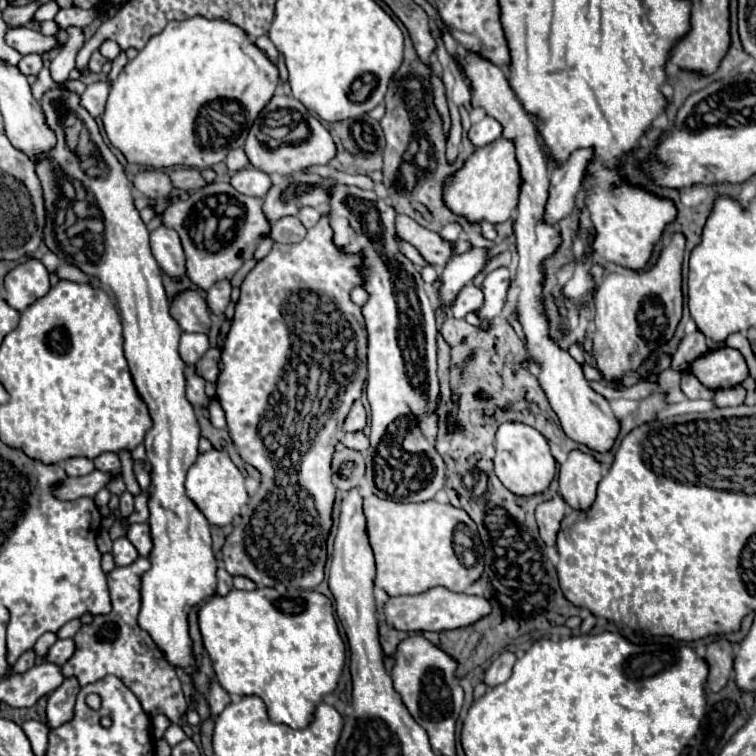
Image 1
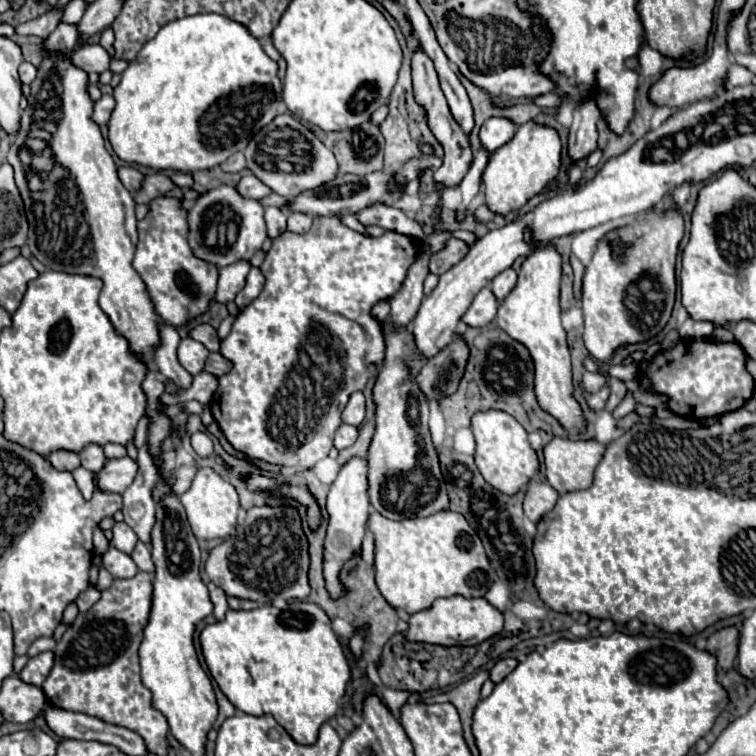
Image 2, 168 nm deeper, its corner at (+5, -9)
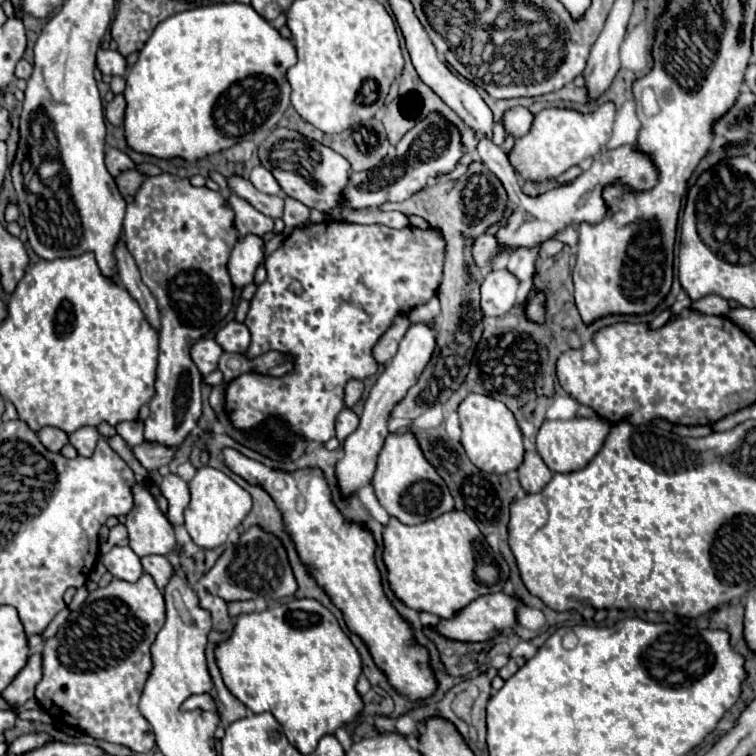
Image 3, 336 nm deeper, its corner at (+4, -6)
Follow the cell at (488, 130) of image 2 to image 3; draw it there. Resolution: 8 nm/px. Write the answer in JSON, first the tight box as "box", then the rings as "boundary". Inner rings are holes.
{"box":[502,106,534,138],"boundary":[[[516,106],[516,108],[510,108],[504,116],[502,116],[502,122],[506,126],[506,132],[508,134],[514,134],[516,138],[522,138],[530,132],[530,126],[532,126],[532,120],[534,120],[534,114],[524,108],[524,106]]]}

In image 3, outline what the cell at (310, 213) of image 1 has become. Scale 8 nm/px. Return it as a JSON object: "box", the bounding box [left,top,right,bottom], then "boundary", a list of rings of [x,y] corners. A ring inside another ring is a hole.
{"box":[284,196,310,226],"boundary":[[[284,196],[284,224],[286,226],[304,226],[310,218],[310,208],[304,206],[302,202],[290,198],[290,196]]]}

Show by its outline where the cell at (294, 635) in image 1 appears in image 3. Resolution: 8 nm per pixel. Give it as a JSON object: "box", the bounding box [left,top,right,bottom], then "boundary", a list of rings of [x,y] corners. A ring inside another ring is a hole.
{"box":[216,598,364,754],"boundary":[[[294,598],[272,610],[238,616],[232,638],[216,648],[216,662],[230,692],[254,714],[270,712],[300,754],[310,754],[322,736],[334,734],[338,728],[354,722],[364,710],[364,702],[356,690],[356,682],[362,674],[360,656],[334,614],[310,598]]]}

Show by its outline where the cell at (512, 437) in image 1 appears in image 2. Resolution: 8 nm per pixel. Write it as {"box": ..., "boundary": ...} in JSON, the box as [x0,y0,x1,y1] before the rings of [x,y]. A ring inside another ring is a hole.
{"box":[473,411,539,495],"boundary":[[[485,411],[477,413],[473,419],[473,433],[477,439],[475,463],[483,475],[483,479],[493,485],[497,491],[505,495],[515,495],[521,491],[537,473],[539,473],[539,457],[533,451],[527,431],[505,411]]]}

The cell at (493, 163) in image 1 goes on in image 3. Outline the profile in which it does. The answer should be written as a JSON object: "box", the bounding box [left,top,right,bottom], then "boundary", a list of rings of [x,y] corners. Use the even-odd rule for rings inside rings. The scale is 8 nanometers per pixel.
{"box":[510,102,616,182],"boundary":[[[604,102],[594,112],[588,114],[568,108],[546,108],[536,114],[532,132],[516,140],[516,146],[510,152],[510,164],[524,180],[540,180],[540,182],[550,180],[566,172],[570,166],[594,158],[612,136],[614,116],[616,116],[614,102]]]}

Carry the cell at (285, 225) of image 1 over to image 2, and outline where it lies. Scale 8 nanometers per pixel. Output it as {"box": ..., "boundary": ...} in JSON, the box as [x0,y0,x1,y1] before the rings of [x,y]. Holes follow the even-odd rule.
{"box":[265,207,287,239],"boundary":[[[265,207],[265,221],[271,239],[277,239],[287,231],[287,213],[283,213],[279,207]]]}

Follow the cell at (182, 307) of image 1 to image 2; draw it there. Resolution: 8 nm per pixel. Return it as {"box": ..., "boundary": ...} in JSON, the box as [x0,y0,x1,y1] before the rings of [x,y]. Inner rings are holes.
{"box":[189,323,221,351],"boundary":[[[207,323],[193,327],[193,329],[189,331],[189,337],[193,337],[193,339],[199,341],[199,343],[203,343],[209,351],[217,351],[217,349],[219,349],[219,343],[221,343],[219,337],[217,337],[217,331],[215,331],[211,325],[207,325]]]}

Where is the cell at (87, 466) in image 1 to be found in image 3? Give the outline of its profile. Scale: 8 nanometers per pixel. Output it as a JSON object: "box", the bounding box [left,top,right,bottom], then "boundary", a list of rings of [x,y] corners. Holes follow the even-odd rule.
{"box":[38,426,68,452],"boundary":[[[44,426],[38,430],[38,438],[46,448],[52,448],[52,452],[60,452],[64,444],[68,444],[68,436],[54,426]]]}

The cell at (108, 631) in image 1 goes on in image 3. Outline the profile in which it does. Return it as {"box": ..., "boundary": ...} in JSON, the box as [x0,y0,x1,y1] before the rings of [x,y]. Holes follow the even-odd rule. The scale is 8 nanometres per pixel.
{"box":[36,574,166,752],"boundary":[[[142,574],[136,582],[124,582],[114,578],[106,588],[96,588],[88,594],[82,608],[70,612],[64,626],[44,642],[42,650],[42,680],[36,684],[36,700],[54,722],[70,726],[96,740],[128,746],[134,752],[150,752],[154,748],[154,732],[148,728],[144,716],[140,716],[138,702],[152,670],[150,646],[156,634],[164,626],[166,606],[164,596],[156,588],[152,576]]]}

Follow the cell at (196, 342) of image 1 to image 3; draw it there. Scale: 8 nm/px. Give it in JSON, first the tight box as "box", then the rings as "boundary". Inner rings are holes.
{"box":[192,338,222,376],"boundary":[[[204,338],[196,342],[196,348],[192,348],[192,358],[196,360],[196,366],[200,368],[202,376],[208,376],[218,368],[218,360],[222,356],[222,348],[212,338]]]}

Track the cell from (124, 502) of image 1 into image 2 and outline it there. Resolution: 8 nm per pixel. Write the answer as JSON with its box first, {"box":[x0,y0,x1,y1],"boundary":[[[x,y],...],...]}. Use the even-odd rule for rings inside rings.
{"box":[111,521,137,553],"boundary":[[[123,521],[115,523],[111,545],[115,545],[123,553],[131,553],[133,547],[135,547],[135,543],[137,543],[137,535],[133,533],[133,529],[127,523],[123,523]]]}

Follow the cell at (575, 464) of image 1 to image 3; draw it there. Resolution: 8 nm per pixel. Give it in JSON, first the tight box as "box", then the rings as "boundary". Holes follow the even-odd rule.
{"box":[536,416,610,472],"boundary":[[[576,416],[572,420],[544,420],[536,436],[536,450],[552,472],[572,472],[572,468],[584,468],[584,464],[588,464],[588,460],[596,456],[596,448],[604,444],[608,428],[610,424],[606,420],[600,420],[600,416],[592,418]]]}

